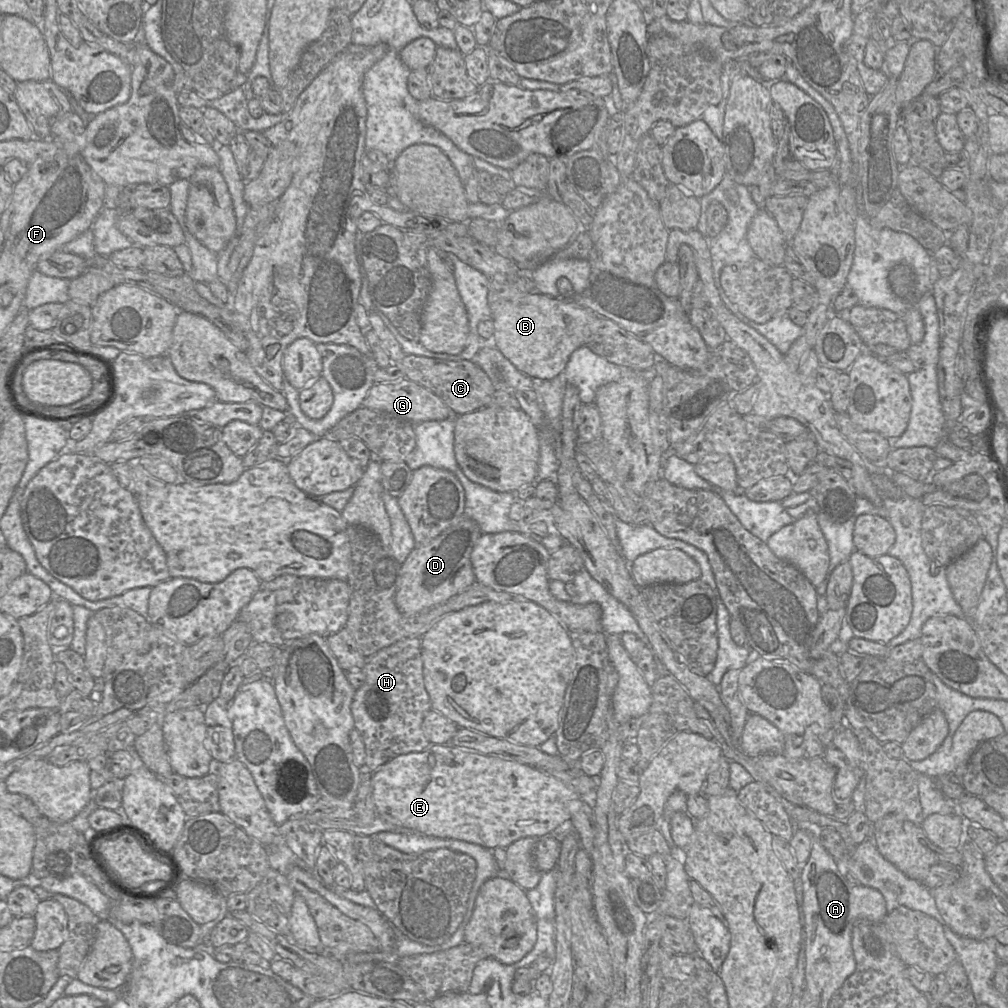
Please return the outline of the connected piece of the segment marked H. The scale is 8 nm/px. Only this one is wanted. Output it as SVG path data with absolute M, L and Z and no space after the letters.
M421 638L401 639L379 650L367 658L362 670L365 673L365 682L355 692L351 713L354 719L354 728L359 731L365 744L365 769L375 772L399 755L422 752L431 745L422 730L423 719L426 713L432 709L432 704L424 685Z

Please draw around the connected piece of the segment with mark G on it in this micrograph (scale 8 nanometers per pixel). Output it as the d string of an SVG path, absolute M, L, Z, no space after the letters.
M408 378L375 383L362 401L362 406L340 420L324 437L338 441L359 438L375 459L381 462L405 462L416 445L415 424L444 420L452 414L452 410L438 396Z

